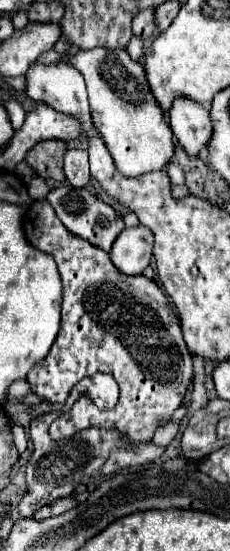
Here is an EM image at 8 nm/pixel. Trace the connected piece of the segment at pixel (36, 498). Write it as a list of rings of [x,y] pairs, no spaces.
[[[57,412],[41,414],[37,420],[31,420],[29,424],[29,438],[35,446],[29,464],[27,464],[27,494],[19,502],[19,514],[29,518],[35,510],[41,506],[61,498],[69,496],[79,482],[91,484],[93,480],[99,480],[105,474],[113,474],[127,466],[139,466],[147,462],[155,462],[163,456],[165,448],[149,442],[127,442],[119,430],[107,430],[107,428],[89,428],[85,432],[73,434],[71,438],[63,440],[51,440],[49,436],[49,424],[57,418]]]

